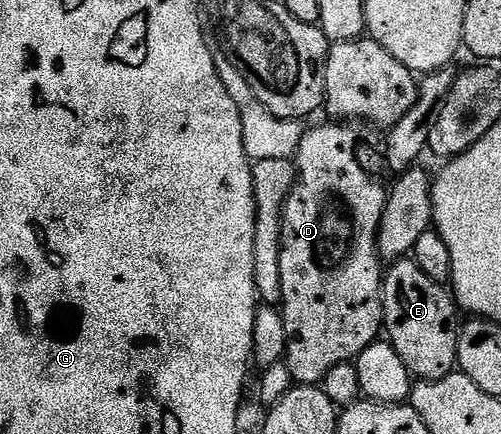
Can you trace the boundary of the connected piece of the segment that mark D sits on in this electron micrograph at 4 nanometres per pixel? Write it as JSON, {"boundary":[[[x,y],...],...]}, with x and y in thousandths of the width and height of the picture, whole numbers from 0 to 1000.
{"boundary":[[[655,279],[649,293],[631,293],[609,300],[599,339],[587,359],[593,389],[591,422],[575,447],[567,475],[567,516],[563,518],[563,583],[559,585],[559,627],[563,629],[563,724],[571,767],[575,770],[575,800],[567,806],[565,834],[573,836],[585,876],[599,887],[645,885],[651,859],[667,850],[667,841],[703,836],[743,790],[760,779],[766,749],[766,673],[762,668],[762,599],[756,574],[750,569],[750,539],[756,535],[756,512],[762,509],[768,468],[770,431],[750,412],[735,406],[735,394],[711,369],[711,327],[719,320],[717,290],[697,288],[687,279]]]}

